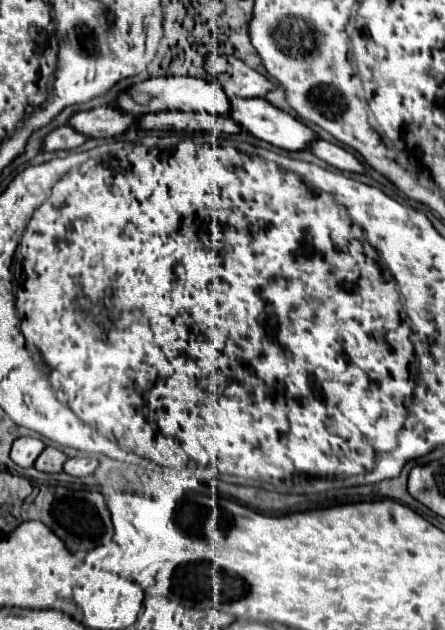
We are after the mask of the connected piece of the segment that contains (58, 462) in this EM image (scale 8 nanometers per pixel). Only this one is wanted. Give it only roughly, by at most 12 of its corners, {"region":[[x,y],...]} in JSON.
{"region":[[45,447],[33,467],[45,473],[63,471],[67,455]]}

